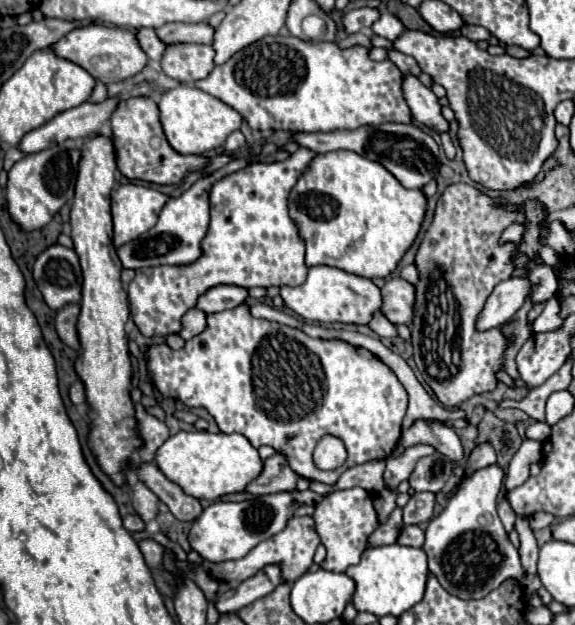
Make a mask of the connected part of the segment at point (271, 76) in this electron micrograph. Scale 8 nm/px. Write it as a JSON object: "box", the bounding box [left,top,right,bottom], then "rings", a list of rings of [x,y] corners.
{"box":[195,36,413,132],"rings":[[[265,36],[259,42],[239,50],[237,54],[233,54],[225,64],[215,66],[211,76],[207,80],[199,80],[195,82],[197,88],[205,90],[207,94],[223,100],[225,104],[229,104],[231,108],[235,108],[243,120],[247,120],[247,124],[253,130],[289,130],[289,132],[333,132],[333,130],[357,130],[361,126],[379,126],[385,122],[397,122],[397,124],[413,124],[413,116],[411,110],[405,102],[403,96],[403,74],[399,72],[399,68],[391,62],[391,60],[383,60],[383,62],[375,62],[369,58],[369,48],[365,46],[351,46],[341,50],[339,46],[335,46],[333,42],[311,42],[311,40],[299,40],[295,36]]]}

